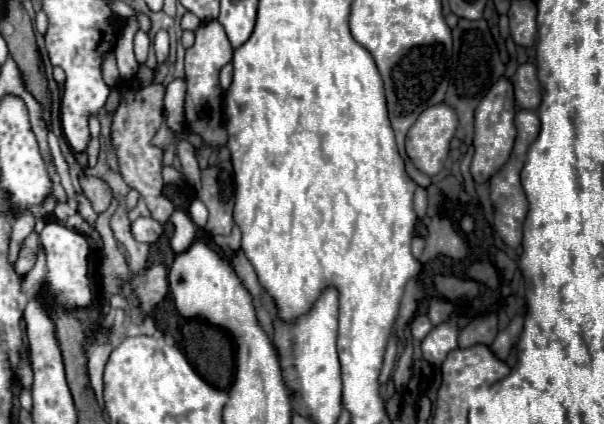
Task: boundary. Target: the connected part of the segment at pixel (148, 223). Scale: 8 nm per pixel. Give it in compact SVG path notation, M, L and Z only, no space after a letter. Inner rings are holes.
M136 218L136 220L130 224L130 230L132 230L132 236L134 236L138 242L152 244L152 242L156 242L158 236L162 234L162 224L158 224L154 218Z

